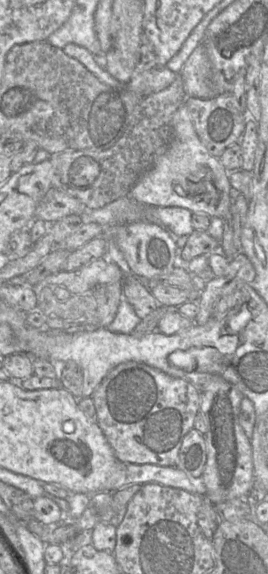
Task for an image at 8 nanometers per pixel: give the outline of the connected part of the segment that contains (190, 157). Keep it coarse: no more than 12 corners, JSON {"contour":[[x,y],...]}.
{"contour":[[188,108],[129,196],[232,218],[230,173]]}

